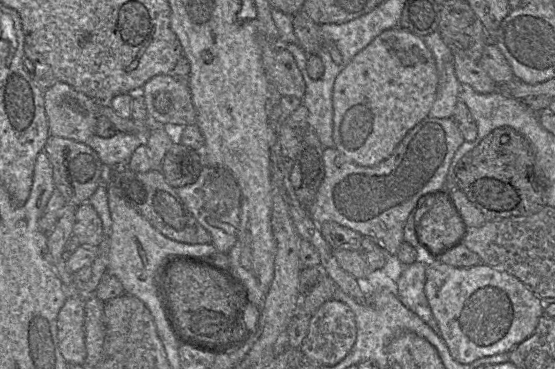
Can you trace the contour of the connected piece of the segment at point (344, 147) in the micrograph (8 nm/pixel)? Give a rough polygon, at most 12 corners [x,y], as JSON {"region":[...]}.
{"region":[[377,36],[333,87],[334,146],[371,167],[434,103],[423,38]]}

